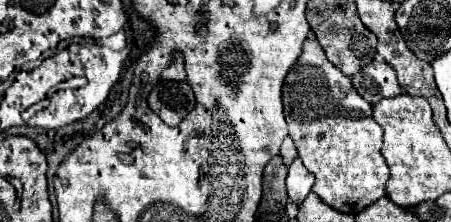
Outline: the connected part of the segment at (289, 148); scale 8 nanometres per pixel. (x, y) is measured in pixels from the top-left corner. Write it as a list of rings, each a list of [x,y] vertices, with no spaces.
[[[288,136],[288,138],[284,138],[284,142],[282,142],[282,148],[280,148],[280,156],[284,158],[284,162],[286,164],[290,164],[294,158],[298,158],[298,150],[296,150],[296,144],[294,144],[294,140]]]

